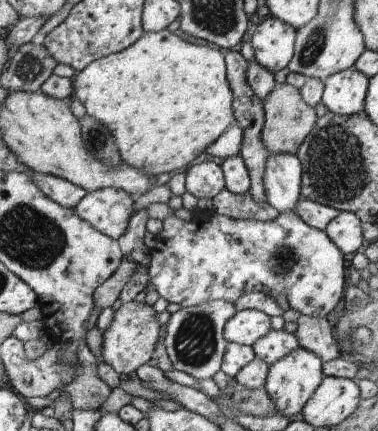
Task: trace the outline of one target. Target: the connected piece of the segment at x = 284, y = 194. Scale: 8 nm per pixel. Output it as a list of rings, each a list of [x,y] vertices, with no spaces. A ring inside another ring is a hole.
[[[270,154],[265,163],[263,186],[267,202],[278,212],[294,212],[301,197],[303,168],[297,154]]]

